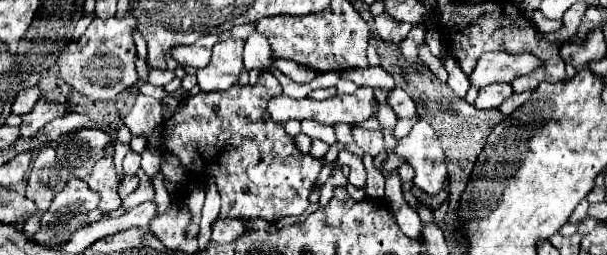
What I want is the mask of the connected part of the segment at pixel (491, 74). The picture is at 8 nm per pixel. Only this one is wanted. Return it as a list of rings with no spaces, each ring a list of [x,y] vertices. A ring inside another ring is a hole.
[[[483,52],[475,70],[467,76],[475,88],[485,88],[493,82],[513,82],[513,78],[533,72],[541,66],[533,54],[507,54],[507,52]]]

